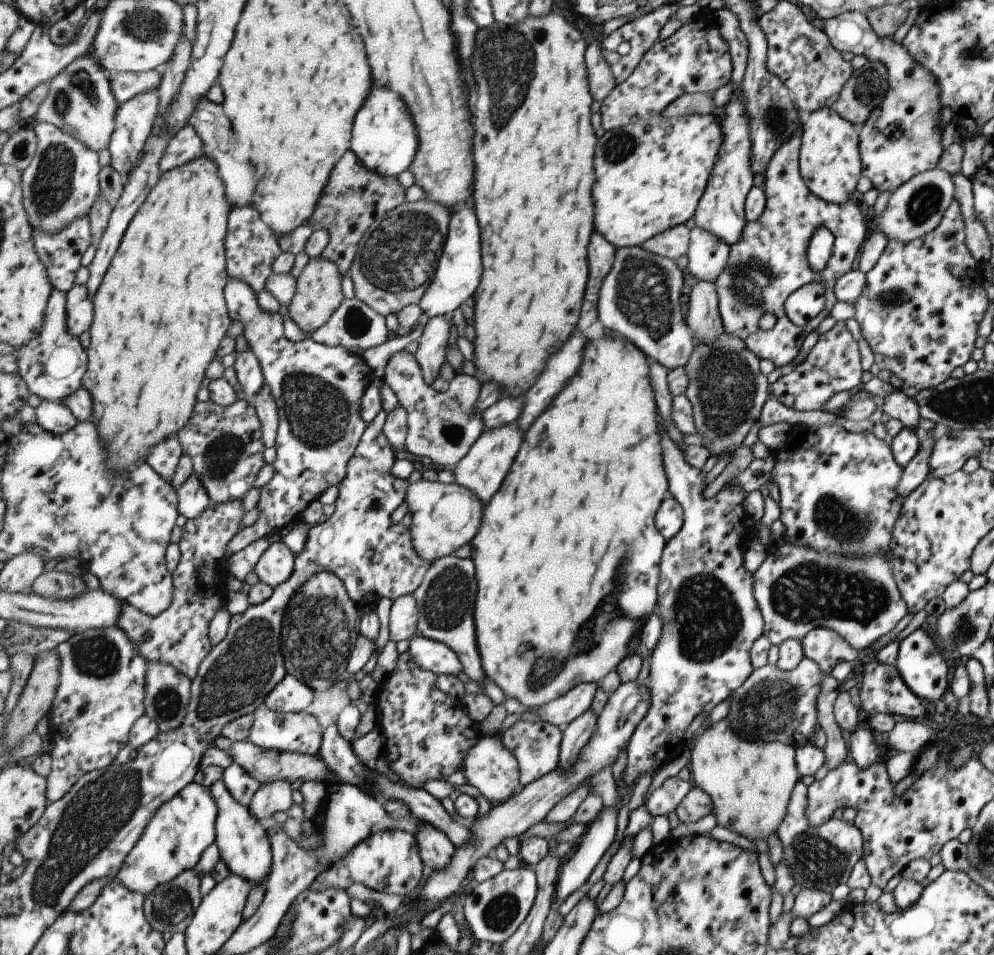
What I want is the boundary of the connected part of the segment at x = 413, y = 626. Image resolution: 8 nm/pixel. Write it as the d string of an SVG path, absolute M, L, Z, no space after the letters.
M413 595L398 598L389 614L389 638L395 642L416 636L420 619L419 605Z

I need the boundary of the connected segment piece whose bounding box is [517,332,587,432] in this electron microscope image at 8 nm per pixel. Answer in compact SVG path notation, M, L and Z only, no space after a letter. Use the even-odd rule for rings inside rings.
M576 332L569 340L569 344L557 356L551 358L545 374L538 378L539 382L525 394L524 407L517 420L522 431L527 432L533 426L533 422L545 412L545 408L553 402L553 398L561 392L561 388L567 386L569 378L579 372L585 346L587 339Z

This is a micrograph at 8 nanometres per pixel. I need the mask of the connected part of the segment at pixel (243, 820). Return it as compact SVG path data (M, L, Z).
M221 779L210 786L213 798L219 808L216 820L216 842L222 854L222 860L229 872L237 873L253 885L267 885L272 874L273 851L268 836L268 824L261 822L249 807L237 802L229 792L226 782Z

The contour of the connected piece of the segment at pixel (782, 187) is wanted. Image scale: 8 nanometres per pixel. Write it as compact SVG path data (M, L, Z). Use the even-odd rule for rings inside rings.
M802 125L798 126L791 136L776 150L772 160L768 162L765 178L760 180L764 192L764 209L756 221L747 221L743 233L738 240L730 245L728 265L725 272L713 281L716 284L720 296L720 313L724 322L724 329L729 335L735 335L744 341L744 345L761 360L771 360L776 367L790 365L797 356L804 338L811 331L815 331L817 324L826 316L829 316L832 306L837 302L834 290L834 282L845 274L854 263L857 262L858 250L865 240L864 209L855 203L855 200L847 200L841 204L828 203L814 194L805 186L798 171L798 150L800 147L800 134ZM823 225L831 232L834 243L831 247L830 257L826 266L819 272L813 272L806 259L806 248L808 247L812 232L817 226ZM810 282L822 282L824 284L824 307L815 318L812 318L803 326L795 326L784 313L784 302L787 296L804 284ZM763 311L769 311L775 315L776 321L771 329L760 330L756 326L756 320Z

